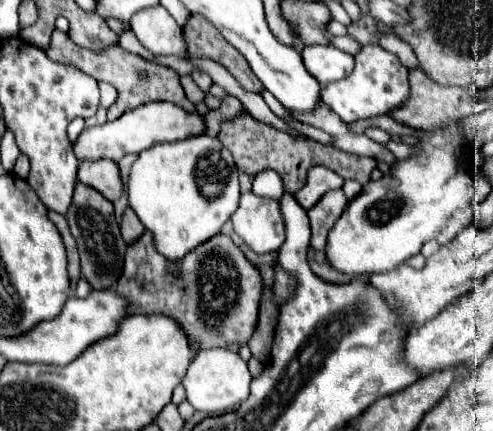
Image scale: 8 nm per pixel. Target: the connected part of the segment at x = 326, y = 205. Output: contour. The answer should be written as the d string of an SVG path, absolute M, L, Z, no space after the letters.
M339 188L333 192L325 192L325 196L321 196L321 200L311 210L307 210L309 222L311 222L311 248L325 250L327 234L337 222L337 218L341 216L341 212L345 210L347 202L349 200Z

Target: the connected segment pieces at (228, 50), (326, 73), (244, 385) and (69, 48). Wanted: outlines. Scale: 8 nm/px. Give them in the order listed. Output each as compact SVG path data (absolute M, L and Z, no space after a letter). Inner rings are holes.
M193 14L183 30L191 58L209 58L231 72L231 76L247 92L261 92L263 84L253 76L243 56L217 32L217 28L201 14Z
M305 46L303 52L303 62L305 68L317 78L321 86L345 78L353 70L353 56L331 46Z
M207 348L197 354L197 358L189 364L181 384L187 394L187 402L201 412L223 412L237 402L241 404L249 396L249 384L253 376L247 370L247 362L241 360L239 354L229 352L225 348Z
M55 30L53 32L53 38L51 38L51 46L47 50L49 58L51 60L59 60L63 64L69 64L73 68L79 68L81 72L93 76L95 80L105 80L109 82L111 86L117 88L119 92L119 98L117 102L109 108L109 114L107 118L109 120L117 120L123 112L127 110L133 110L141 104L147 104L147 102L161 102L161 100L167 100L167 102L173 102L173 104L179 104L183 110L187 112L193 112L195 106L187 100L187 96L183 94L183 88L179 84L179 74L173 72L171 68L165 68L165 66L159 66L159 64L153 64L153 62L147 62L135 54L129 54L125 52L121 46L111 46L99 54L91 52L91 50L85 50L85 48L79 48L77 44L71 42L71 38L65 34L65 32L59 32ZM137 72L145 72L145 78L139 78Z

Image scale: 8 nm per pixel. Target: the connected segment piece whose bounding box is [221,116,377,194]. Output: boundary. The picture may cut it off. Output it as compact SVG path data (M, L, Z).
M243 116L239 120L225 122L225 130L221 130L221 144L225 144L229 148L229 152L233 152L233 160L235 160L237 168L251 176L255 176L267 168L279 172L283 176L285 190L289 194L295 194L297 190L301 190L305 186L307 170L311 166L325 166L325 168L337 172L339 176L343 176L345 180L357 180L361 184L369 182L371 170L377 166L377 162L373 158L359 158L349 152L341 152L339 148L319 144L315 140L291 138L289 134L279 132L267 124L261 124L251 116Z

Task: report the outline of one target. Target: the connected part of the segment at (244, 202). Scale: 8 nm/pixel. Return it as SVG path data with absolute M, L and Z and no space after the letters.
M243 192L231 222L237 236L257 254L277 252L285 242L285 220L273 198Z

